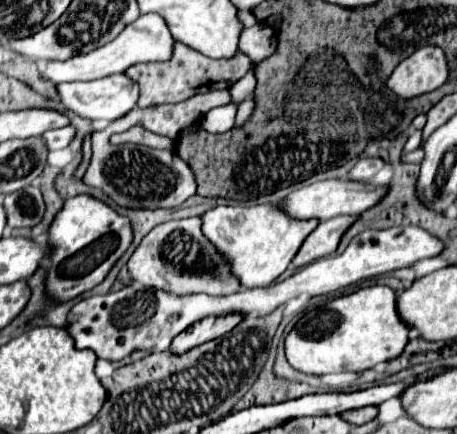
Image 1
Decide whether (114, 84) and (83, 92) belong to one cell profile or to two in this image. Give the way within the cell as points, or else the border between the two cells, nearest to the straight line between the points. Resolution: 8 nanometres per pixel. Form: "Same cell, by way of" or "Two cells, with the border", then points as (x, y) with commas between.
Same cell, by way of (100, 92)

